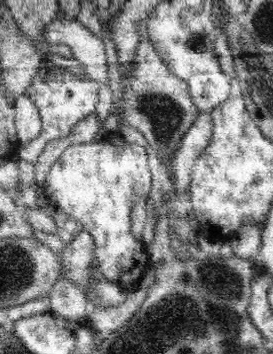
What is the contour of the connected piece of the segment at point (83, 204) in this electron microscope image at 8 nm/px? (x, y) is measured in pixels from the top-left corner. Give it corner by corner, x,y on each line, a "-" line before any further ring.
122,137
117,138
116,143
112,143
112,139
109,141
105,138
97,143
72,144
62,150
58,161
52,165
50,173
46,175
44,196
48,203
71,215
82,224
84,230
90,232
94,238
98,270
107,280
125,288
126,291
136,289
140,278
150,265
146,246
142,240
137,240
130,224
132,207
144,201
145,197
151,193
151,183
147,148
138,144
128,144

